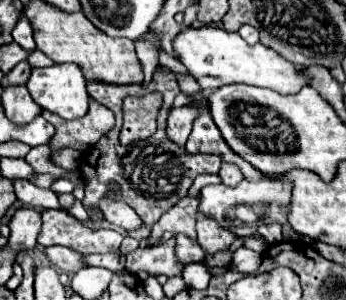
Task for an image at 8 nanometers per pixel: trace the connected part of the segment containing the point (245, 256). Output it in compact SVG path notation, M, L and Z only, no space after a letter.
M239 247L233 255L231 269L237 269L241 273L255 273L259 265L261 265L261 255L259 253L255 253L247 247Z

